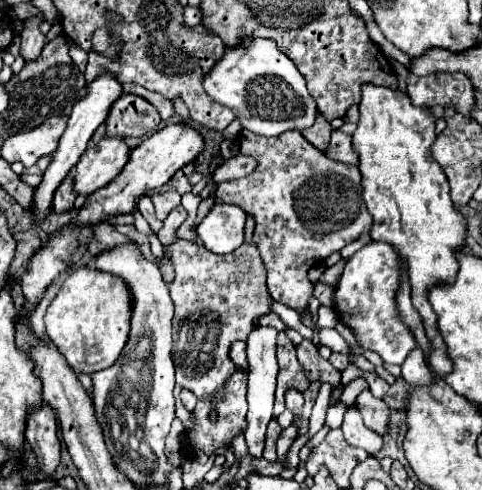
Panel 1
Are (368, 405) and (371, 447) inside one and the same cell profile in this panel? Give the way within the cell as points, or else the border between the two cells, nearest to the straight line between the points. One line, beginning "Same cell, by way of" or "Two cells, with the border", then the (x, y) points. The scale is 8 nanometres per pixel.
Two cells, with the border (354, 404), (358, 407), (358, 410), (362, 415), (363, 421), (365, 422), (365, 425), (369, 427), (369, 429), (375, 431), (376, 434), (383, 436)

